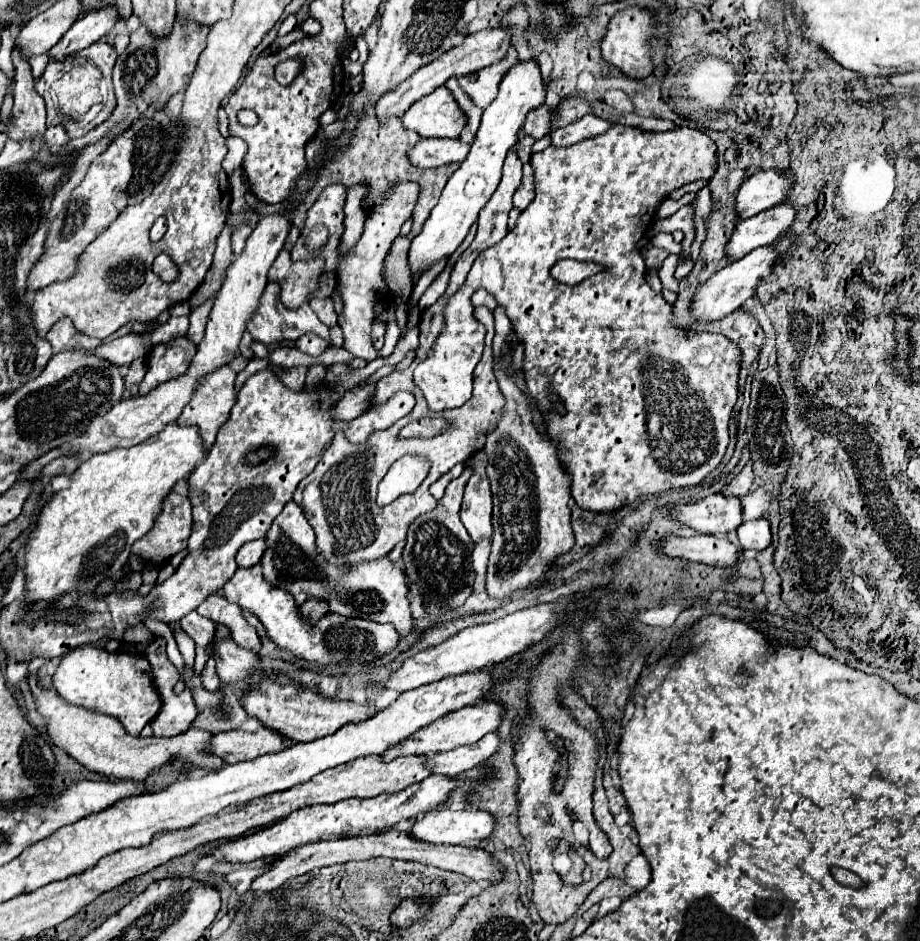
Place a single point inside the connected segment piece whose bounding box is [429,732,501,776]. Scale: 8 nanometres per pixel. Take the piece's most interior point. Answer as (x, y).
(452, 762)

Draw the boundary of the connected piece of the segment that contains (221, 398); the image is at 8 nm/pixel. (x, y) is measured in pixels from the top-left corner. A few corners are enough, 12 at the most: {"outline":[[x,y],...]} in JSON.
{"outline":[[229,366],[211,372],[177,420],[207,448],[237,400]]}

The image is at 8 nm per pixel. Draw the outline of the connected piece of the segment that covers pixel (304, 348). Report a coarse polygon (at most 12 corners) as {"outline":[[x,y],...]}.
{"outline":[[305,334],[297,346],[303,354],[321,356],[327,342],[317,334]]}

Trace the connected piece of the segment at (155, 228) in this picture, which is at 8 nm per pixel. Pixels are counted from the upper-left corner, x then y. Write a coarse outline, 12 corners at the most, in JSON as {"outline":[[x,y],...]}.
{"outline":[[164,216],[149,230],[150,240],[159,241],[167,230]]}

